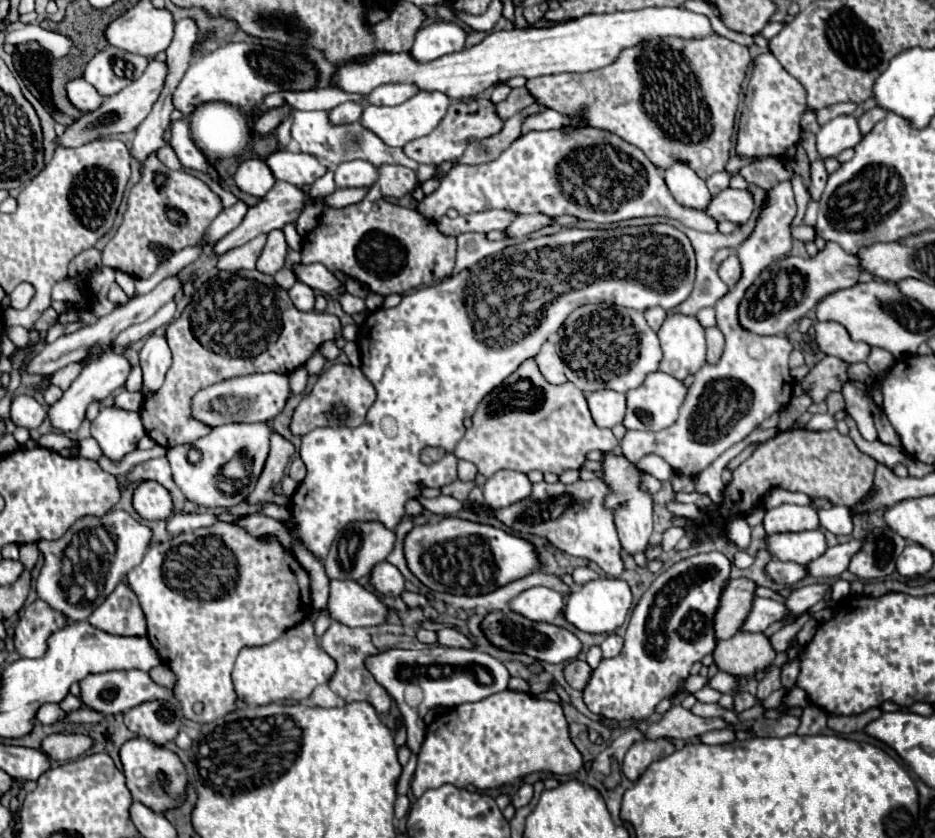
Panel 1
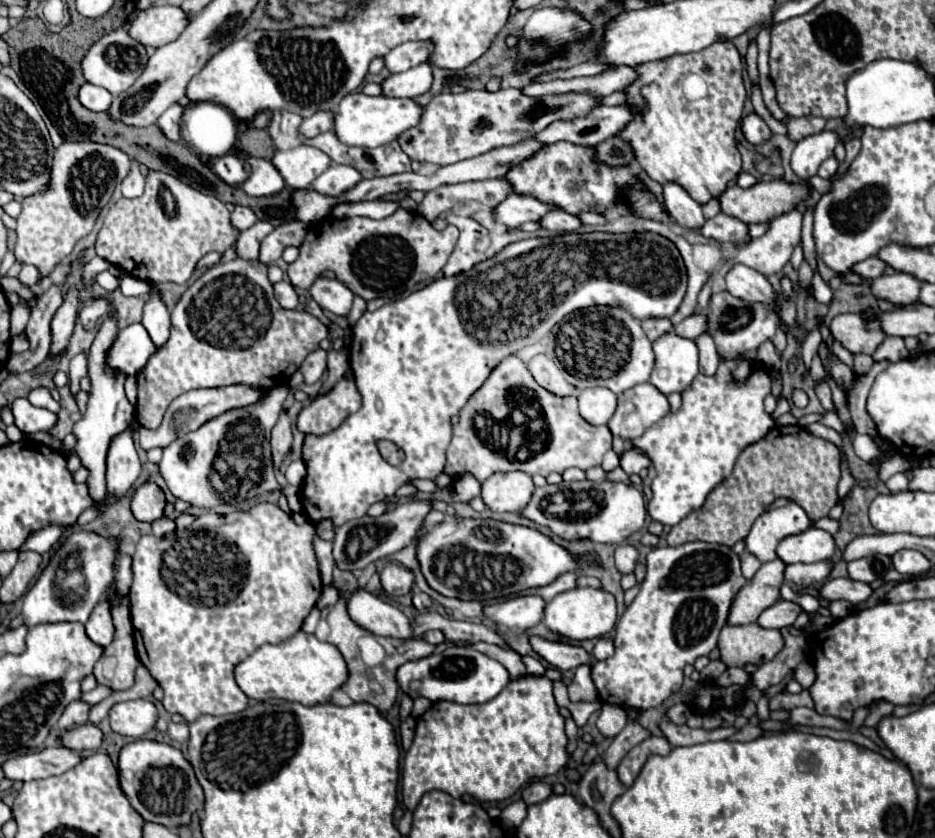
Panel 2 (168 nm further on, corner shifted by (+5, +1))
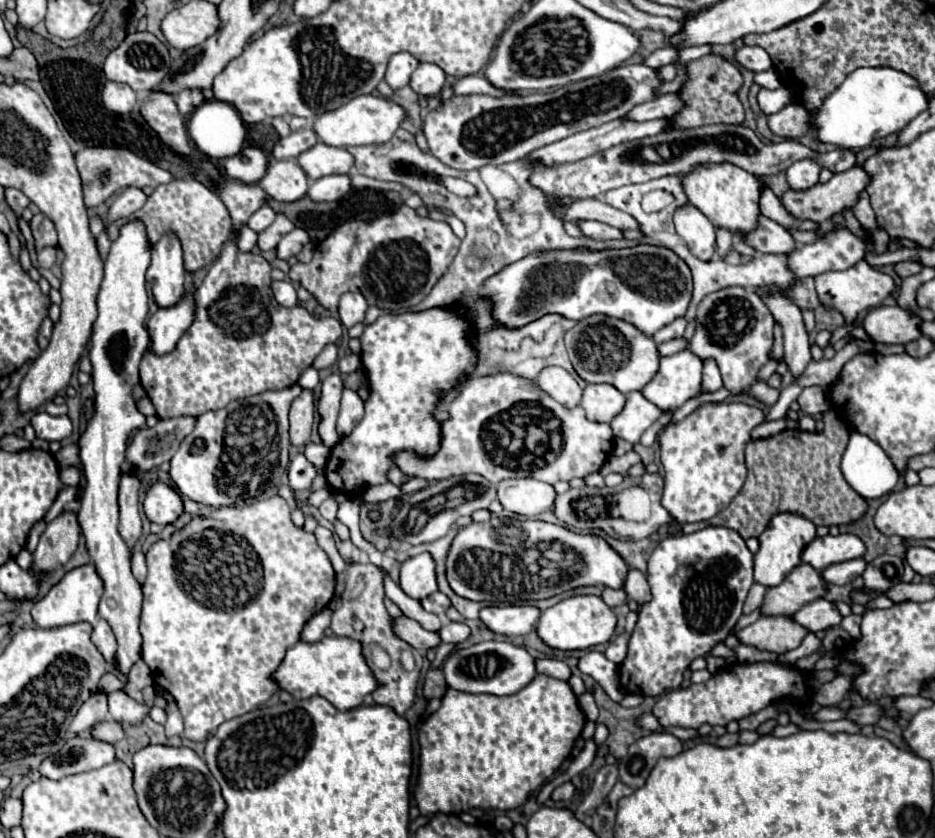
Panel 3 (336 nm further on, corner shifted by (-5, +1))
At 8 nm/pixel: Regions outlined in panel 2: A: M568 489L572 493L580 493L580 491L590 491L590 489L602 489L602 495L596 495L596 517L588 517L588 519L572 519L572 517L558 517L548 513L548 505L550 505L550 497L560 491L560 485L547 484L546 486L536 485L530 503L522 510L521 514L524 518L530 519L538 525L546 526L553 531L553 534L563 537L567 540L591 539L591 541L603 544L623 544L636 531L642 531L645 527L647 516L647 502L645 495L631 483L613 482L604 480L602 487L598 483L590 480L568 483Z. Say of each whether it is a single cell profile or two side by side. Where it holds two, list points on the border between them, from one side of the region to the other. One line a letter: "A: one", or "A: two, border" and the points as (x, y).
A: one

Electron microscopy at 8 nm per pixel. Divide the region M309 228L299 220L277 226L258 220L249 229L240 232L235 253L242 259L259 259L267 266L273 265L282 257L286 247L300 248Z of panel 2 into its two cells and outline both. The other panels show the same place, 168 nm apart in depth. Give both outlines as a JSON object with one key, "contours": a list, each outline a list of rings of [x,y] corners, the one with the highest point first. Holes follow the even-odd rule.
{"contours":[[[[258,220],[249,229],[240,232],[238,241],[235,243],[237,257],[246,260],[259,259],[262,241],[273,229],[275,229],[275,226],[268,223],[268,221]]],[[[295,220],[275,226],[275,229],[262,241],[259,260],[270,266],[282,257],[286,247],[298,247],[304,242],[309,226]]]]}

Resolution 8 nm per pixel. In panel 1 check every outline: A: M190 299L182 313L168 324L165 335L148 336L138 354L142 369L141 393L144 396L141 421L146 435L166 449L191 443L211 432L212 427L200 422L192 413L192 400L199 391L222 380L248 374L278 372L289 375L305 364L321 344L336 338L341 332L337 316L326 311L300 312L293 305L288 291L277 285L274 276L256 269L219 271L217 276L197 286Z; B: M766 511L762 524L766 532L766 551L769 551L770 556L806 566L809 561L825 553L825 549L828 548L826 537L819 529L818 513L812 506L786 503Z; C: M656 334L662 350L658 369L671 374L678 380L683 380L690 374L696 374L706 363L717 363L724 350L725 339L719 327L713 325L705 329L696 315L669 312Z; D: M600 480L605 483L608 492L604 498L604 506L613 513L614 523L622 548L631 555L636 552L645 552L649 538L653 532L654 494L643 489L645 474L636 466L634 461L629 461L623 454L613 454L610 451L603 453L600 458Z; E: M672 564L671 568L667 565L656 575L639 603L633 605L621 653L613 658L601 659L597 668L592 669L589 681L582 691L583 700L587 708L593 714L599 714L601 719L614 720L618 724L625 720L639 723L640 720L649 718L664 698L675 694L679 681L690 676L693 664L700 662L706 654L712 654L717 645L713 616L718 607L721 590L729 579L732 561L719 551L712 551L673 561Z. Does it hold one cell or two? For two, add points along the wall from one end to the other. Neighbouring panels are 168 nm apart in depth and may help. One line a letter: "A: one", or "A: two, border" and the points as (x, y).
A: two, border (164, 336), (171, 354), (171, 362), (160, 387), (144, 399)
B: two, border (818, 529), (792, 531), (766, 534)
C: two, border (706, 329), (704, 331), (706, 362)
D: one
E: one

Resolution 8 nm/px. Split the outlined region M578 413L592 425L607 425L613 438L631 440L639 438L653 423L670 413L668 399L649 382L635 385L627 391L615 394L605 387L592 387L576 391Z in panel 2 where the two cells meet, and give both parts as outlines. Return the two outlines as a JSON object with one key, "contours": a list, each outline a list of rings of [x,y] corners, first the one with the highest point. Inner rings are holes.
{"contours":[[[[649,382],[635,385],[617,394],[616,412],[608,421],[613,438],[639,438],[653,423],[670,413],[668,399]]],[[[605,387],[576,391],[578,413],[592,425],[607,425],[616,412],[617,394]]]]}

